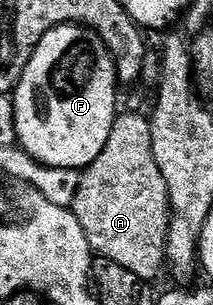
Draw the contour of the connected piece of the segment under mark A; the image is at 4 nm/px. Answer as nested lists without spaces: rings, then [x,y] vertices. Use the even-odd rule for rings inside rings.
[[[132,110],[116,115],[105,150],[97,154],[88,168],[82,169],[73,211],[96,257],[117,262],[117,266],[125,266],[125,270],[137,274],[137,278],[151,282],[165,268],[167,231],[171,229],[171,199],[167,196],[165,178],[157,166],[157,158],[153,158],[150,119],[146,115],[138,116],[137,112]]]

